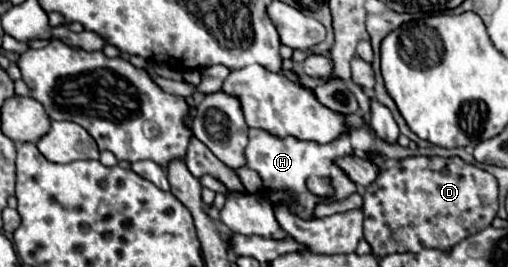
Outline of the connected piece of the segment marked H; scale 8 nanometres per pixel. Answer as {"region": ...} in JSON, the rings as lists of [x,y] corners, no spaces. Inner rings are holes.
{"region":[[[251,129],[249,131],[249,143],[245,147],[245,161],[247,167],[257,171],[263,187],[267,191],[289,191],[291,197],[283,197],[281,203],[297,217],[301,219],[315,219],[315,205],[321,203],[333,203],[333,201],[343,201],[349,195],[353,195],[357,191],[355,183],[347,177],[347,173],[335,163],[339,157],[347,157],[353,155],[353,147],[349,141],[349,133],[341,133],[337,139],[333,139],[331,143],[317,143],[317,141],[303,141],[297,137],[277,137],[271,135],[269,131],[263,129]],[[309,177],[325,177],[329,179],[331,185],[331,195],[327,197],[319,197],[315,193],[311,193],[307,189],[307,179]]]}

